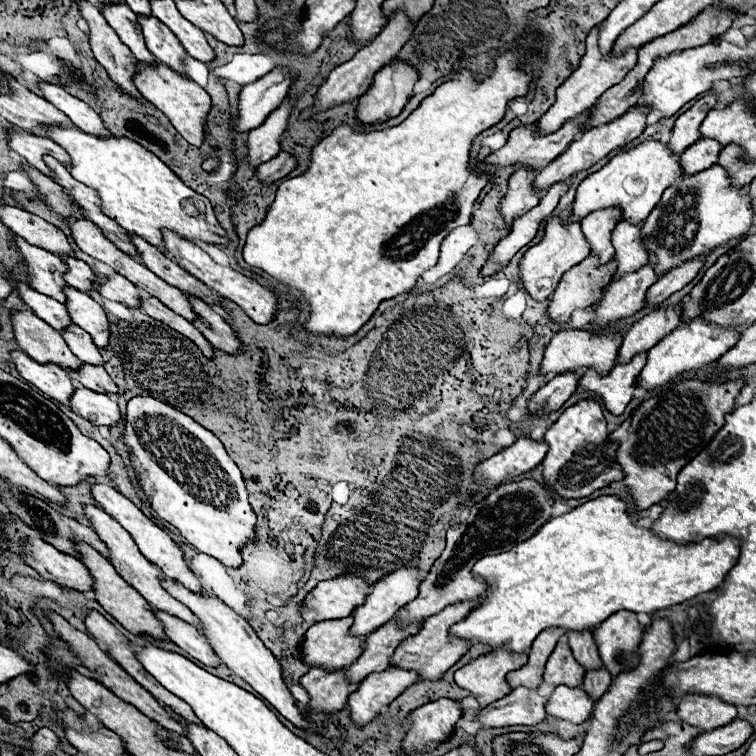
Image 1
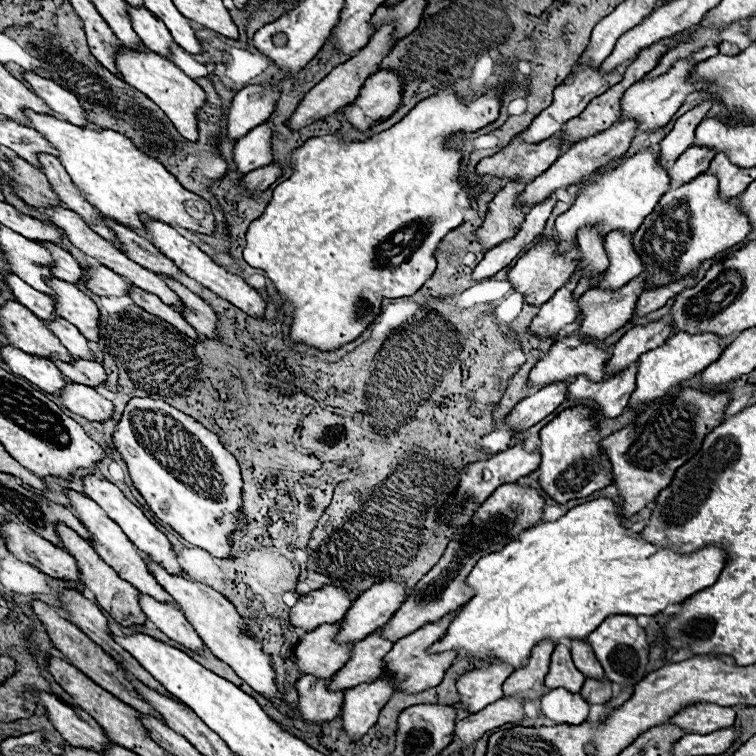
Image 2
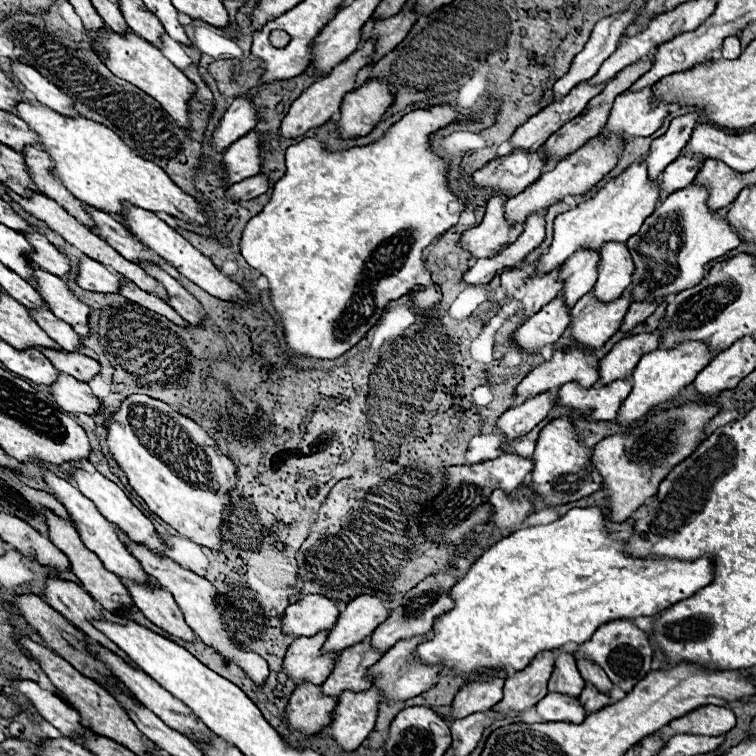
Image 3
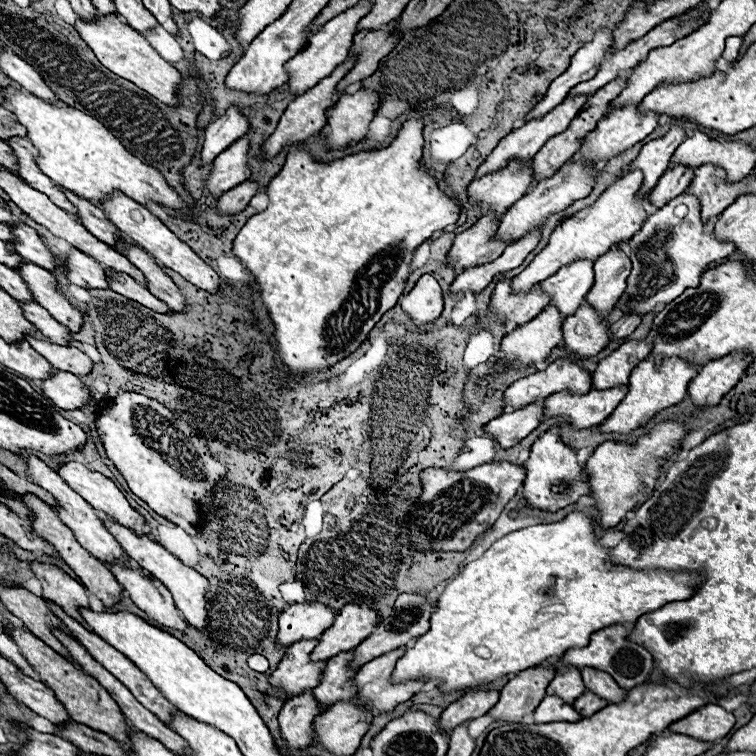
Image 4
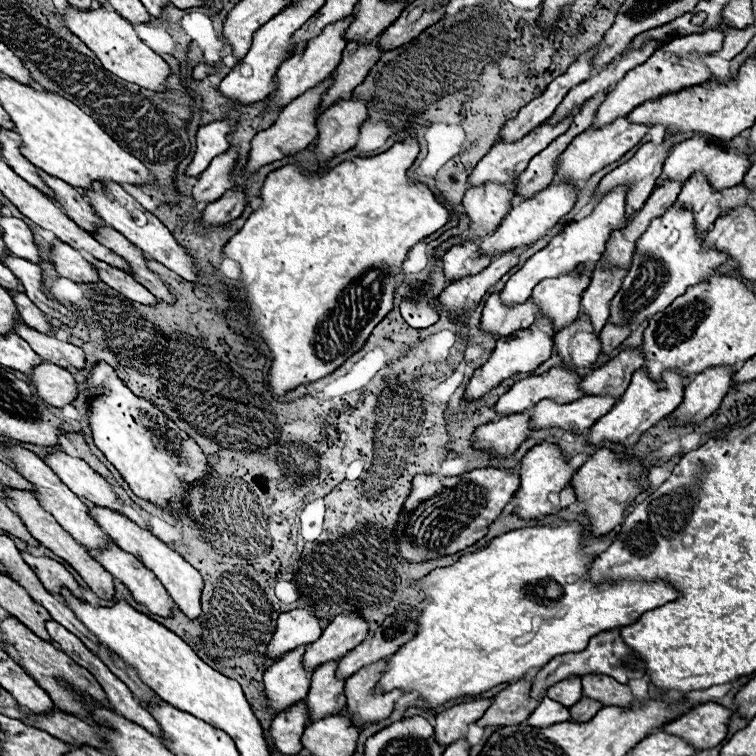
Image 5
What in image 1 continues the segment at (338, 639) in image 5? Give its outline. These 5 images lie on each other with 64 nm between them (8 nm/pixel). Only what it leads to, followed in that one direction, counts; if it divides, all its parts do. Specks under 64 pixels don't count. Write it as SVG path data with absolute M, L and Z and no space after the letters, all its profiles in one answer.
M396 570L394 574L388 574L386 578L376 582L364 604L354 608L350 634L364 636L392 620L394 614L402 606L406 606L406 602L412 602L418 596L418 582L418 570Z

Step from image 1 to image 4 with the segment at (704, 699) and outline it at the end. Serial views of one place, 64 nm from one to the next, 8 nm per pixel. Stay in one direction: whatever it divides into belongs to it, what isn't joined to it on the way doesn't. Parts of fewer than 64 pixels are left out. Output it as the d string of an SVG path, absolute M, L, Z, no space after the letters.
M706 704L670 724L668 730L696 738L700 742L716 742L722 740L732 730L732 726L734 726L732 712L724 710L718 704Z

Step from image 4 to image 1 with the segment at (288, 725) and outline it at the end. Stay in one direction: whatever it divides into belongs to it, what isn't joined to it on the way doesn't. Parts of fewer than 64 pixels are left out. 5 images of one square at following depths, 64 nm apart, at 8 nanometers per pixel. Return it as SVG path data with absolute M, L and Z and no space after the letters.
M312 668L308 674L304 674L300 678L300 686L310 696L310 702L306 706L310 714L334 714L342 710L350 690L358 688L358 684L346 682L344 670L328 672L322 668Z

